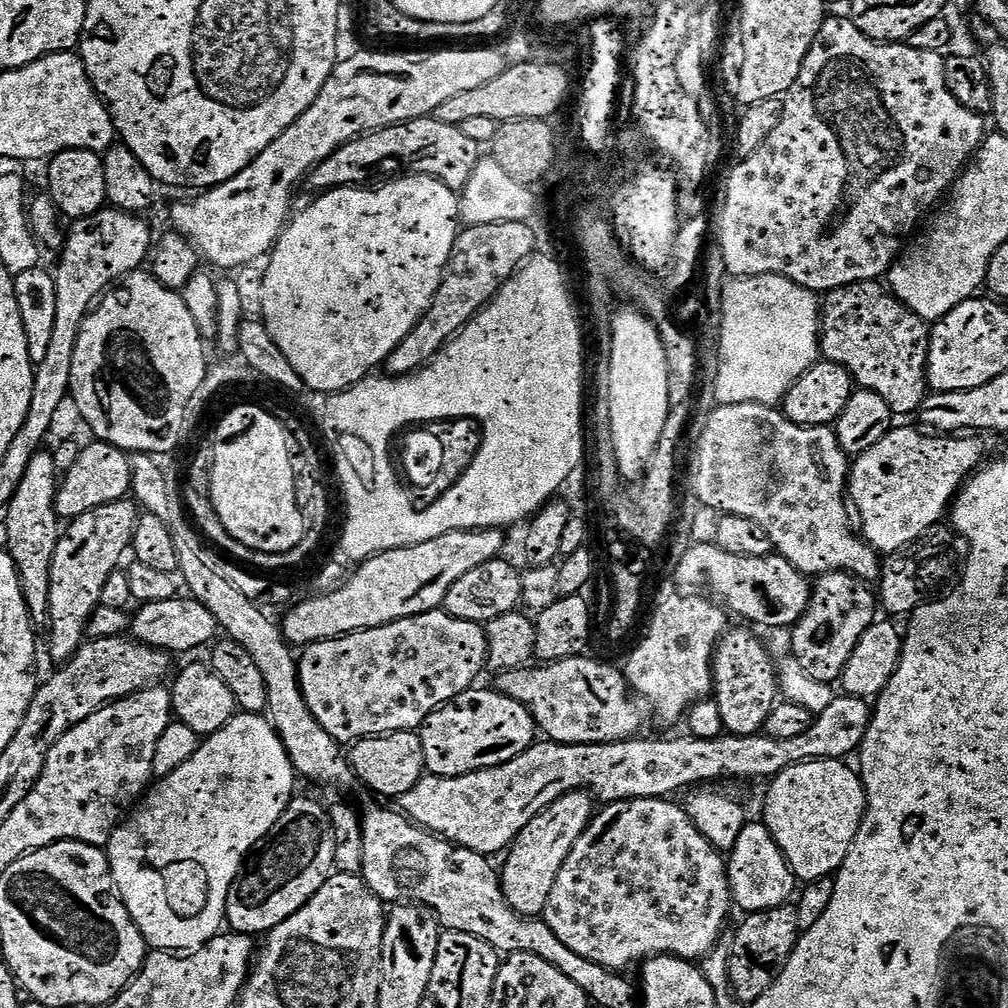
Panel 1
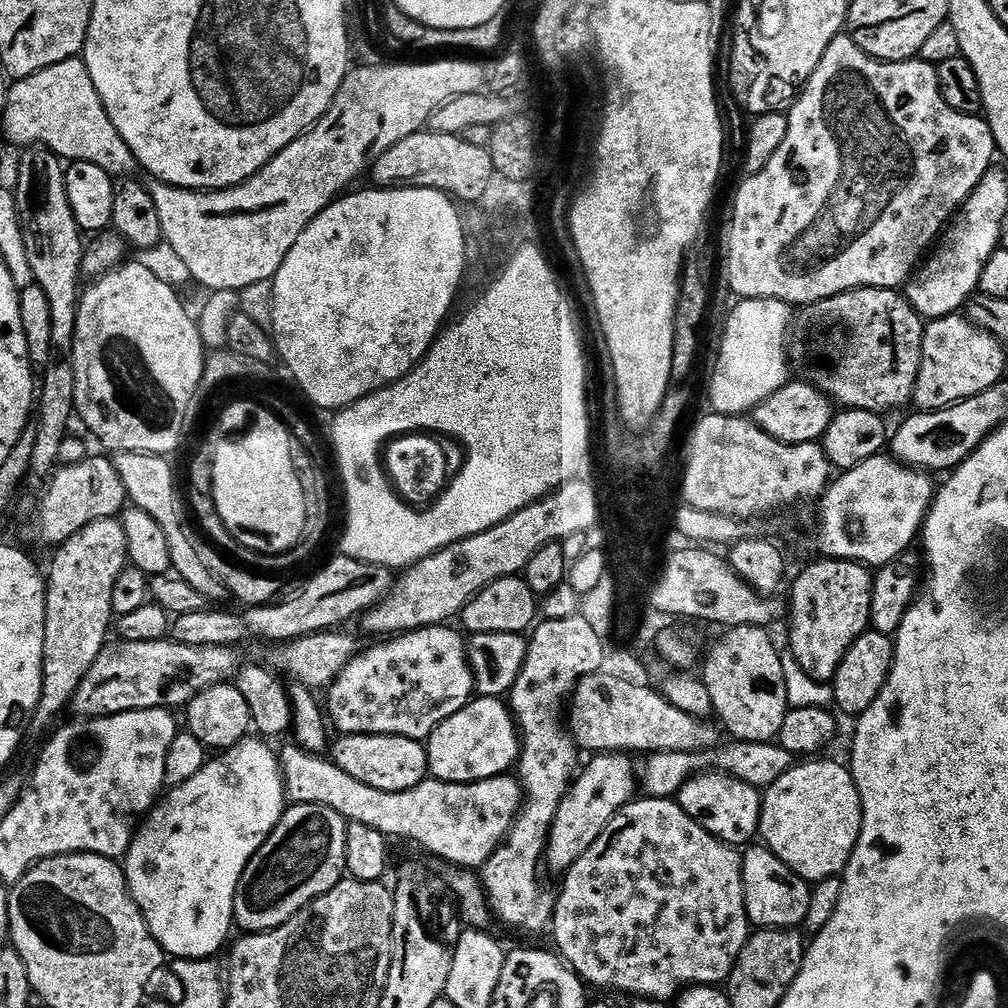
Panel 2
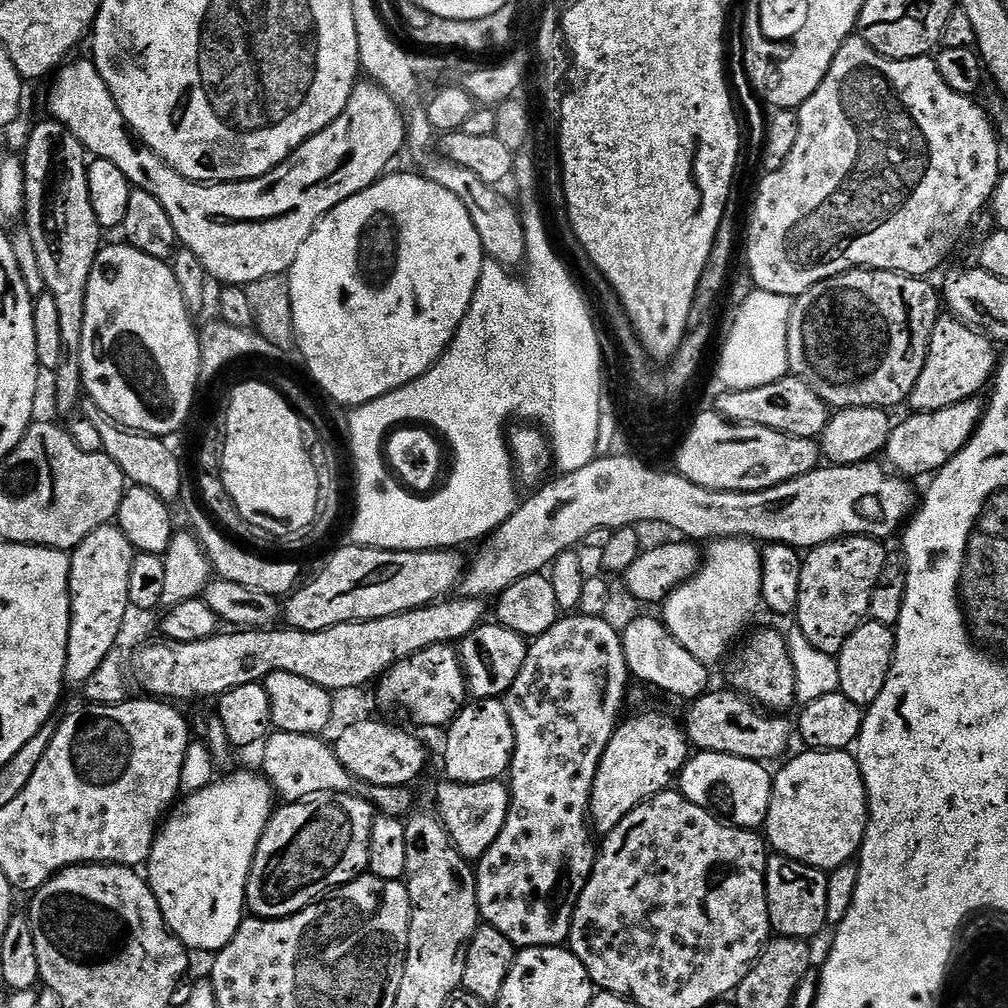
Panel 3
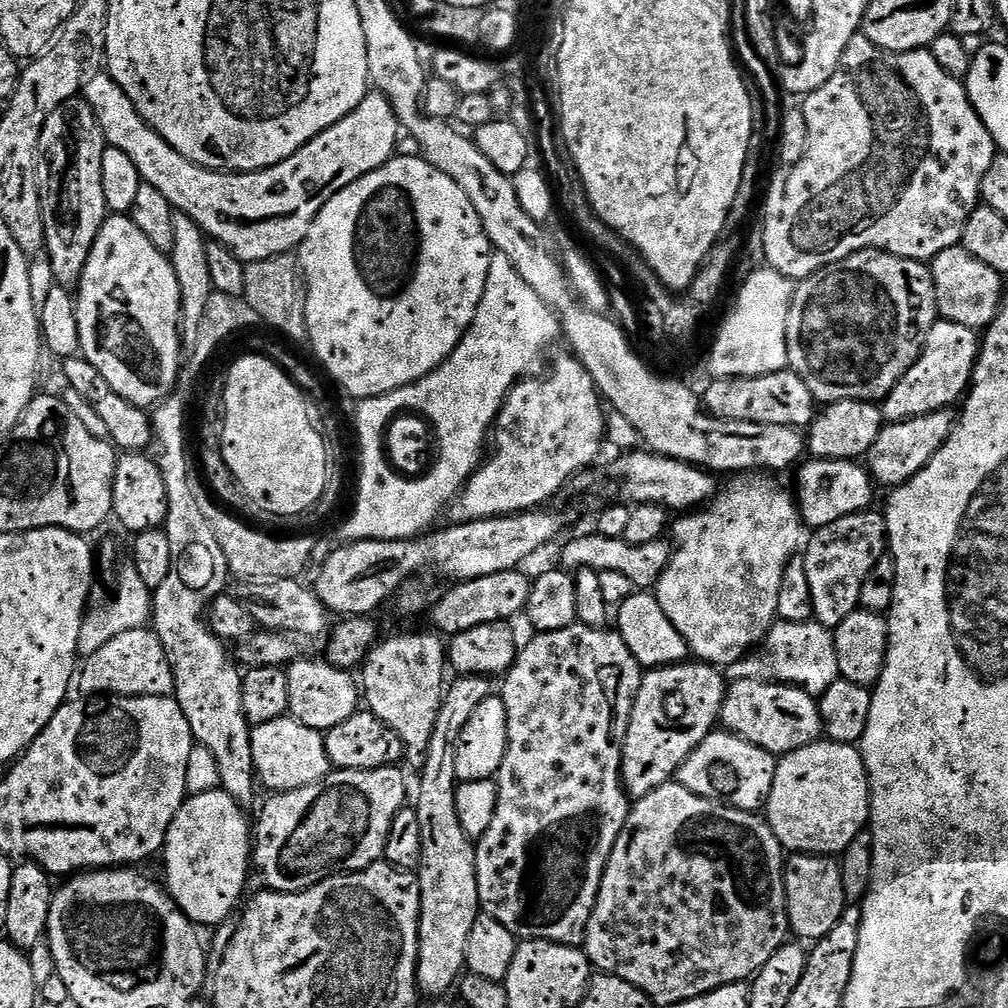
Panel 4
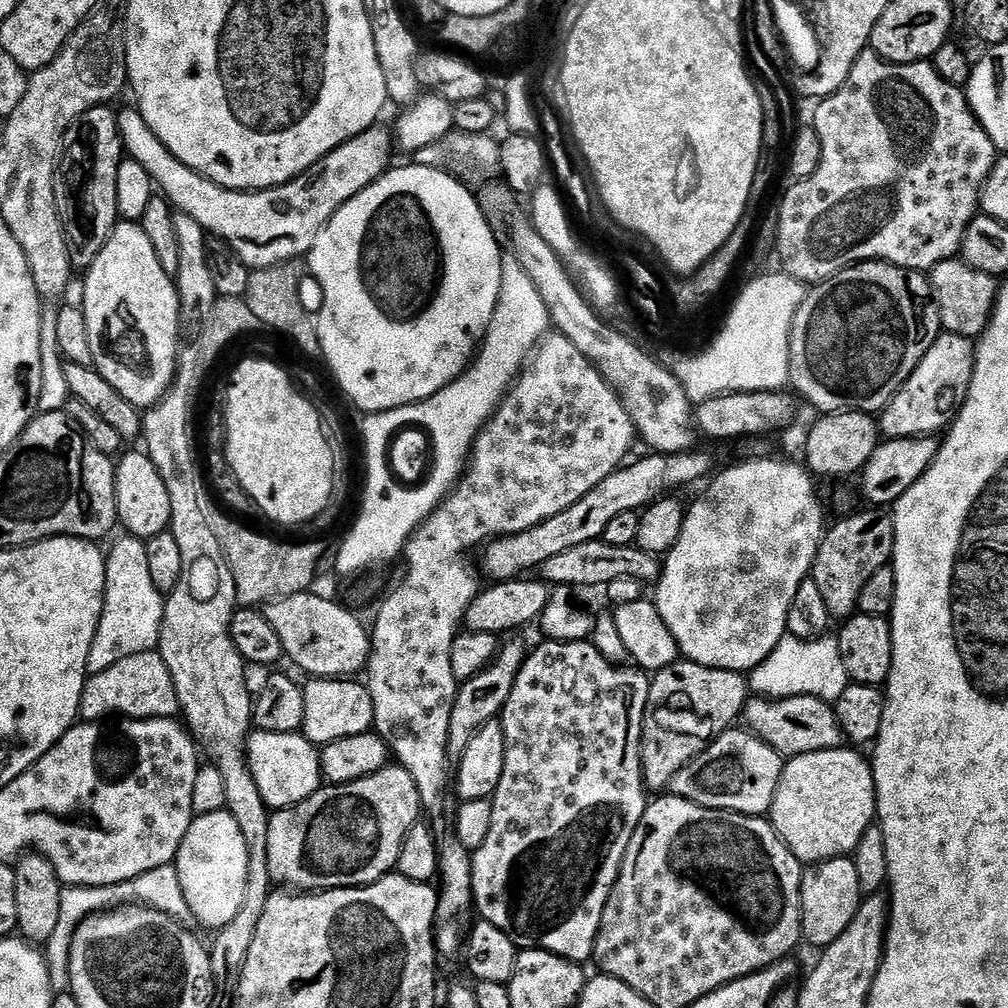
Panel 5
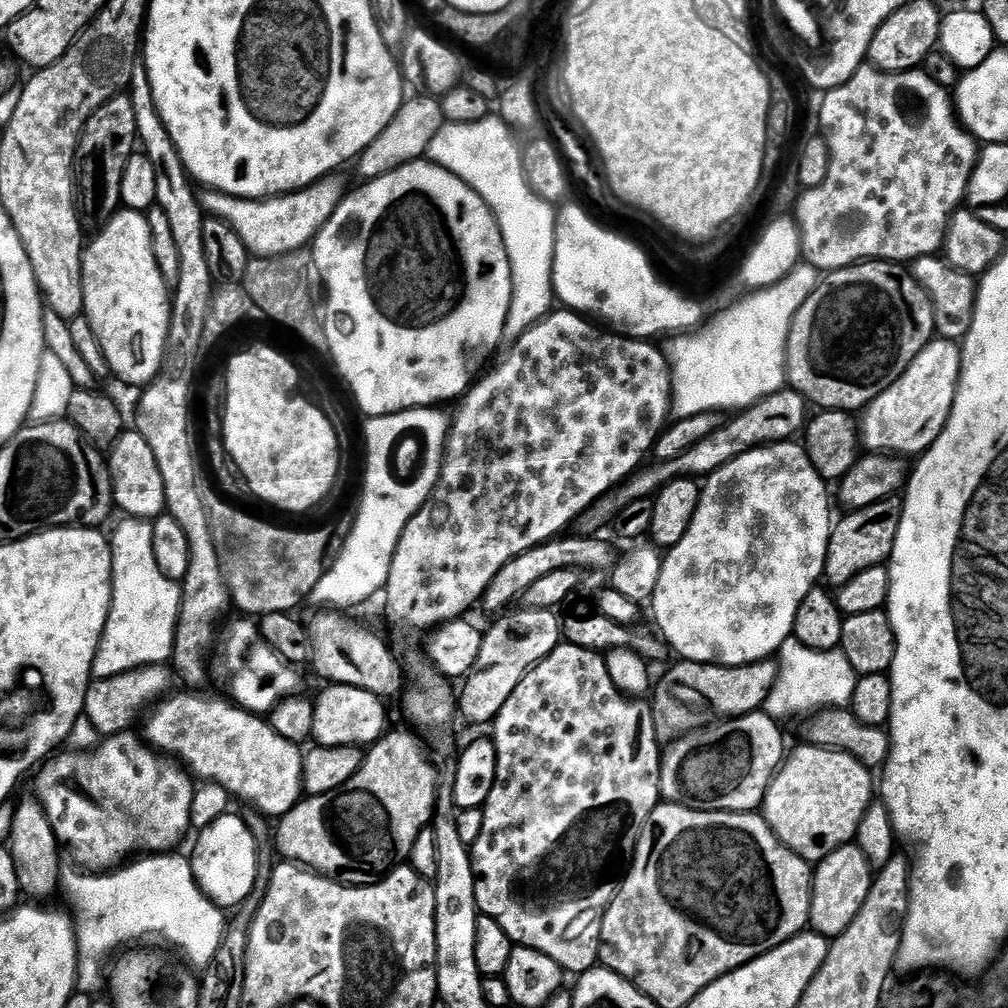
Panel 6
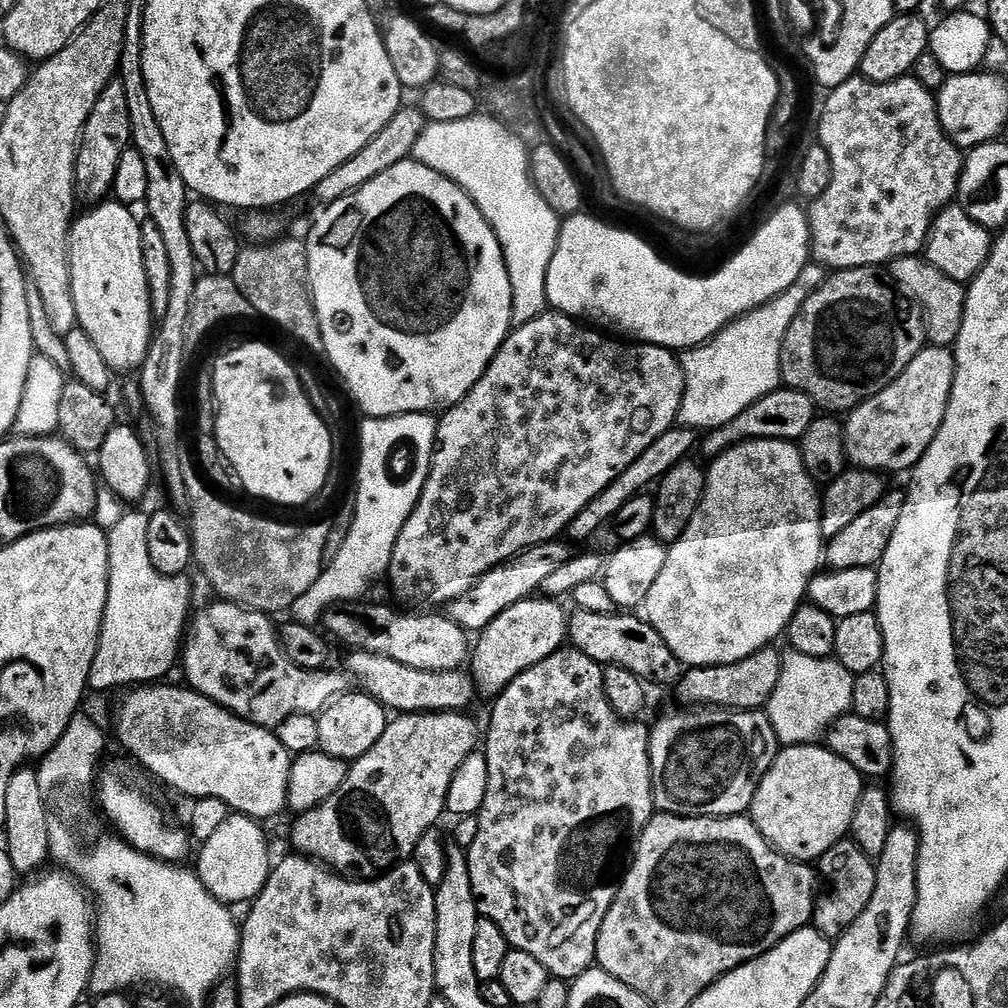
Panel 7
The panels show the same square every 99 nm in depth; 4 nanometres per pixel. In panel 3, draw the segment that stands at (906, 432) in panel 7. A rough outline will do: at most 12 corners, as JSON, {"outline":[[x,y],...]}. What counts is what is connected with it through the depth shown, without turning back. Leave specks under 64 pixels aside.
{"outline":[[937,319],[913,413],[973,399],[998,367],[993,341]]}

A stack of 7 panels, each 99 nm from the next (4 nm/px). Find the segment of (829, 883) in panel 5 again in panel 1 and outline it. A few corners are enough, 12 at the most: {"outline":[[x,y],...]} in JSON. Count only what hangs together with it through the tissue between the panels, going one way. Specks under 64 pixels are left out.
{"outline":[[763,822],[726,863],[744,914],[787,905],[797,878]]}

